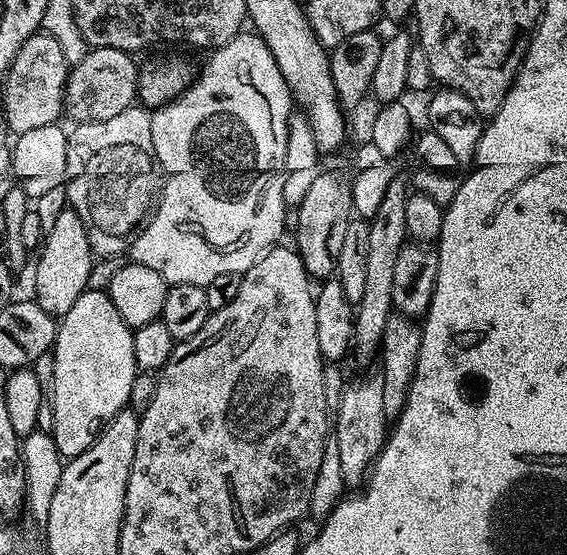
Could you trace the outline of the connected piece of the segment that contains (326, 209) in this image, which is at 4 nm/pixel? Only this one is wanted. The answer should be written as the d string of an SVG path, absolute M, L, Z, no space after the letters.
M325 170L317 173L310 190L295 211L297 215L295 249L303 261L305 271L315 281L323 281L336 272L340 246L343 245L344 234L353 211L352 190L348 182L346 180L344 182L337 174Z

